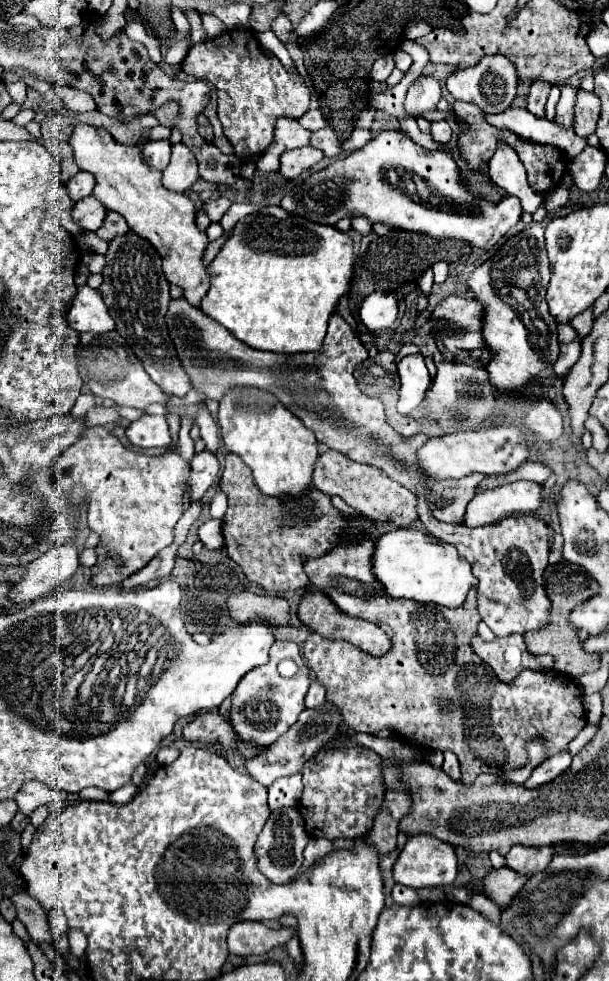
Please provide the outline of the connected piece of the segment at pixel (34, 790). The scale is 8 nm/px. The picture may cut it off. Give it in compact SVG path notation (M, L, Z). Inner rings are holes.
M29 780L25 782L19 792L15 794L15 802L19 806L19 810L29 816L35 808L43 806L43 804L49 804L53 800L63 800L65 798L65 792L63 790L53 790L53 788L47 788L45 784L41 782L35 782L35 780Z

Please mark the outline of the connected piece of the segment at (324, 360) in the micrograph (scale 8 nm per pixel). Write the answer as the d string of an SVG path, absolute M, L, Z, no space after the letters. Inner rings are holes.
M171 298L165 320L177 356L185 372L191 376L193 388L207 394L207 398L221 400L223 392L233 386L255 386L269 390L327 448L333 448L359 464L369 464L383 470L387 476L391 476L391 480L399 482L411 492L423 484L425 472L419 466L417 450L425 446L431 436L427 432L419 432L411 438L397 434L385 422L383 404L369 404L369 400L377 398L365 396L353 378L355 366L367 360L369 354L341 316L331 316L329 330L319 352L293 356L249 348L221 324L193 308L185 298Z

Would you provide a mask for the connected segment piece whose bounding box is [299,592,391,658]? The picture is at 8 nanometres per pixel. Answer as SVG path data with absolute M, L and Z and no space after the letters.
M307 592L303 596L303 600L299 604L299 620L307 628L311 628L311 632L317 632L317 634L321 634L325 638L331 638L331 640L347 640L353 646L357 646L363 652L367 652L371 656L377 656L377 658L383 656L391 648L391 638L377 624L365 622L361 618L351 618L351 616L339 612L339 608L335 604L331 604L331 600L327 600L319 592Z

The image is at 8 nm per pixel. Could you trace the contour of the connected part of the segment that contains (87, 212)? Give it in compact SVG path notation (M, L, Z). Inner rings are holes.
M87 196L85 200L79 200L73 208L75 222L79 222L81 228L91 230L91 232L101 228L103 220L105 220L105 214L107 214L107 208L95 196Z

